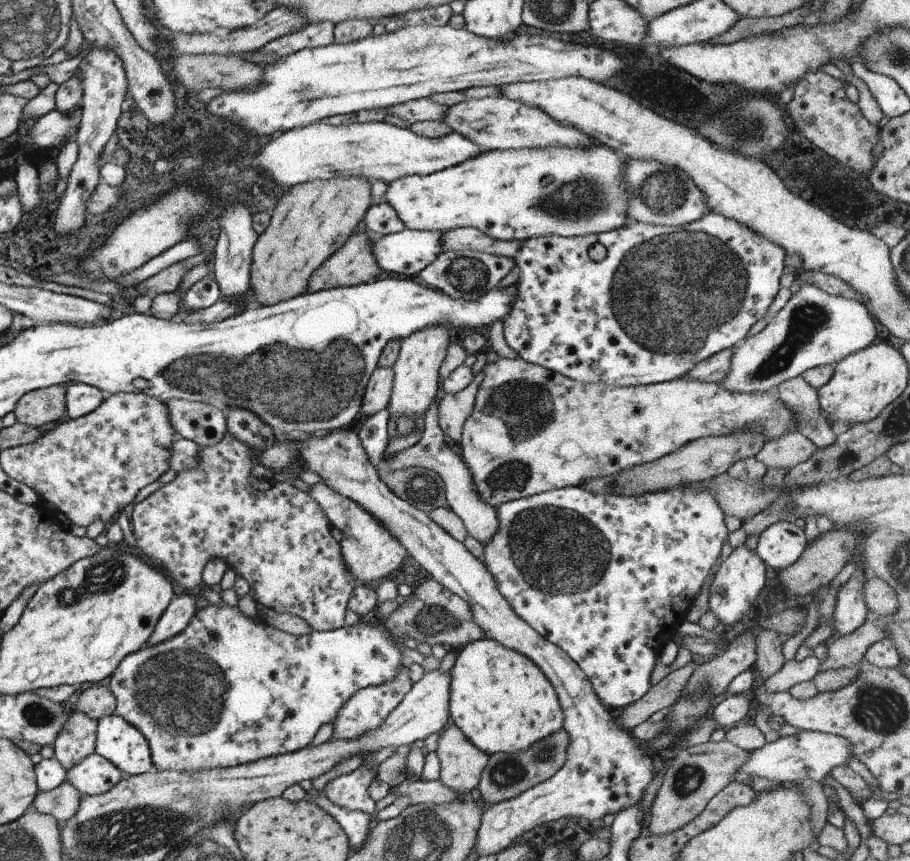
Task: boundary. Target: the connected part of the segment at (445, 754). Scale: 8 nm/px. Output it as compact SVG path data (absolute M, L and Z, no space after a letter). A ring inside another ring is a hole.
M456 724L447 726L439 734L439 743L436 752L440 760L439 779L442 780L448 788L456 790L460 796L468 794L470 797L470 791L479 785L482 770L484 770L486 766L488 756L482 752L480 748L476 748L476 746L460 732L460 728L458 728Z

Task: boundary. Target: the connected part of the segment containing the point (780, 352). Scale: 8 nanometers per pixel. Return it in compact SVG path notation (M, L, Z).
M800 284L800 290L790 297L786 305L778 312L773 322L754 336L745 338L734 345L734 354L730 360L728 376L721 382L722 386L730 392L771 392L784 380L800 376L806 370L840 362L847 356L870 346L876 339L877 321L864 303L854 298L844 298L828 294L812 284Z

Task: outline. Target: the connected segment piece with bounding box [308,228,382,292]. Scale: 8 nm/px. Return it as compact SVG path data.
M362 228L310 276L309 292L353 287L375 281L382 271L372 254L372 239Z

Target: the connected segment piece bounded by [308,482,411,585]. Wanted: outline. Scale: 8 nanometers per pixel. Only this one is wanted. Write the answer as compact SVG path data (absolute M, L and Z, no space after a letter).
M323 482L310 485L308 496L312 496L314 500L318 501L318 506L324 510L332 527L336 527L342 532L344 537L339 542L340 552L342 552L348 572L357 581L356 584L372 584L378 578L390 577L390 574L394 574L396 570L403 569L406 562L411 562L404 546L372 514L368 514L364 508L360 508L360 504L356 504L354 500L340 496L339 492L334 492L333 488L328 488Z

